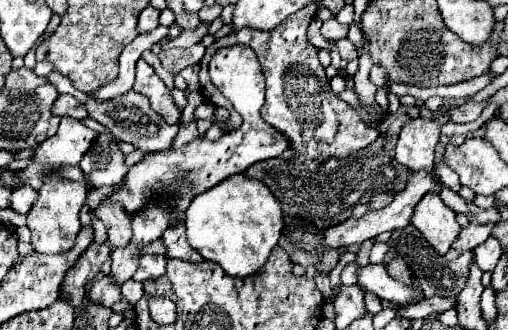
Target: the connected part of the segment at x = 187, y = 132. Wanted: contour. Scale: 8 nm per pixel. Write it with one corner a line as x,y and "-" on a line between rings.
193,119
189,125
181,125
181,129
179,129
179,133
177,133
177,137
175,137
175,143
173,143
173,147
183,147
185,143
189,143
191,139
197,139
197,137
201,137
197,131
196,119

